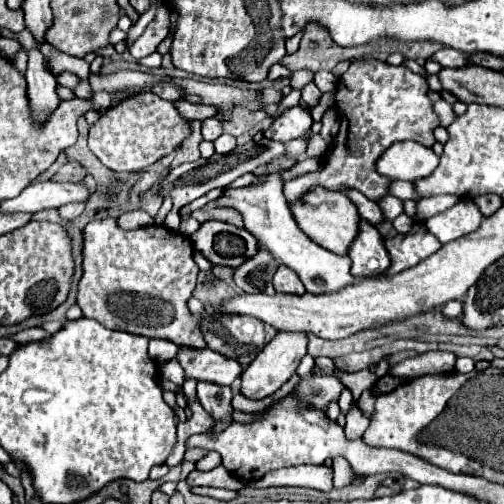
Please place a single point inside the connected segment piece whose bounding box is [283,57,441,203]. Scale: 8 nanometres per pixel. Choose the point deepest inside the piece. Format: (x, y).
(378, 104)

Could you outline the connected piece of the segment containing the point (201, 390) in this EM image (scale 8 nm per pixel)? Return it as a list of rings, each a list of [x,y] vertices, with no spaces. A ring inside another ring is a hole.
[[[199,381],[197,383],[197,397],[201,401],[201,405],[213,415],[217,417],[217,425],[215,425],[215,433],[223,431],[229,423],[231,423],[231,387],[223,387],[223,385],[215,385],[211,381]]]

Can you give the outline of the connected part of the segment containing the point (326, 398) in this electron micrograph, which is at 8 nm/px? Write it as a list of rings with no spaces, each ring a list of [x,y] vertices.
[[[305,355],[301,365],[297,367],[299,383],[293,395],[307,407],[327,411],[329,403],[339,399],[345,385],[337,375],[319,375],[313,369],[315,369],[315,359],[311,355]]]

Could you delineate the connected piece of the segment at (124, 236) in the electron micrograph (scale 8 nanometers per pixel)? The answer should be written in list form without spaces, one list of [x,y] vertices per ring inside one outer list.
[[[97,219],[85,227],[85,249],[83,249],[83,277],[79,281],[77,305],[83,311],[83,317],[99,321],[103,327],[113,331],[137,333],[147,339],[167,339],[177,347],[203,349],[207,347],[201,317],[193,317],[187,309],[187,301],[195,289],[195,279],[199,267],[193,261],[193,247],[189,237],[169,231],[163,225],[141,227],[135,231],[125,231],[117,227],[115,219]]]

